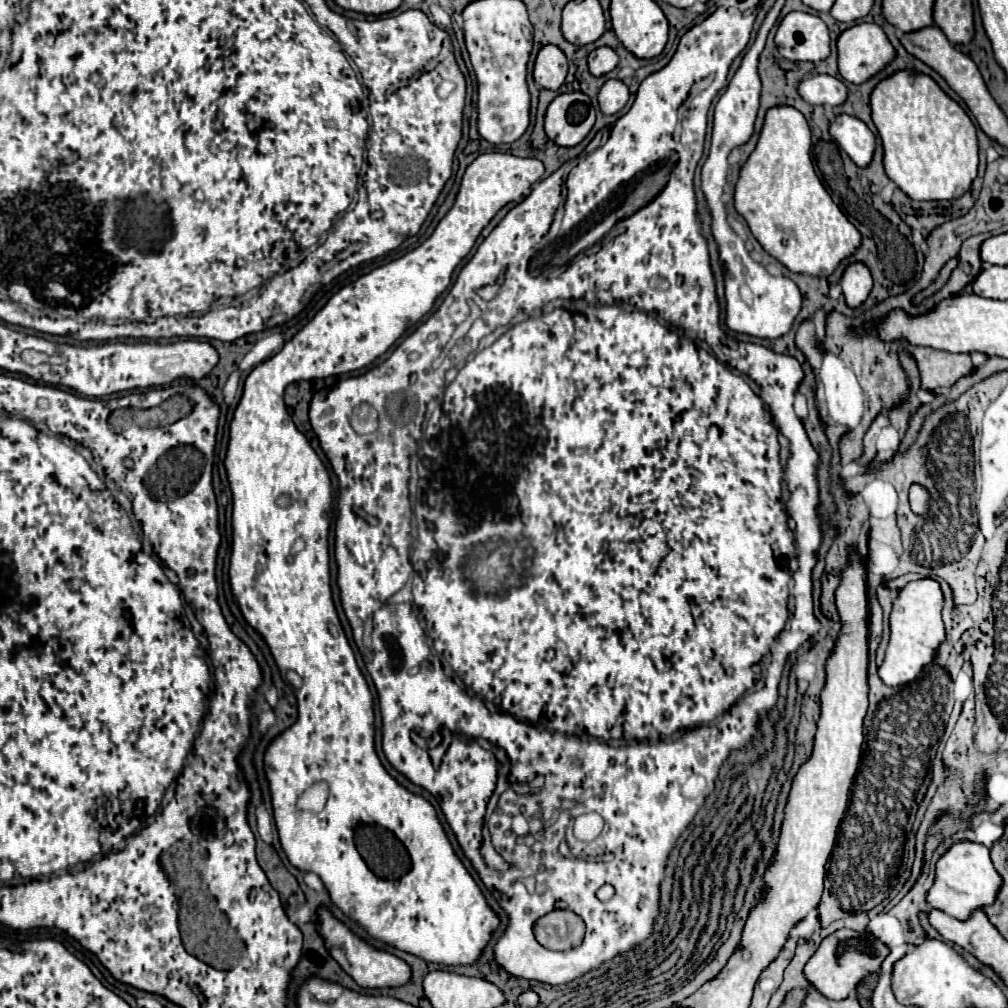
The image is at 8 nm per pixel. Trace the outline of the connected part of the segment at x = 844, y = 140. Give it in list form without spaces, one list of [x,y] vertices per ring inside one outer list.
[[[841,114],[833,120],[829,132],[831,132],[833,140],[839,144],[839,148],[845,150],[847,156],[859,168],[869,166],[873,152],[875,152],[875,136],[867,128],[865,122],[861,122],[859,118]]]

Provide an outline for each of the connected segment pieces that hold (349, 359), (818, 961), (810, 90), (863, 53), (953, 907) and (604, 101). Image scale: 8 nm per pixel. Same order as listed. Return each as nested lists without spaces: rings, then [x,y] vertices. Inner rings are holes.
[[[489,152],[489,154],[481,154],[477,156],[469,168],[465,170],[463,182],[459,186],[459,194],[457,200],[453,204],[453,208],[447,212],[447,216],[439,222],[439,226],[435,228],[435,232],[431,234],[431,238],[427,238],[419,248],[411,250],[409,254],[401,256],[399,260],[393,260],[385,266],[375,268],[373,272],[361,276],[359,280],[355,280],[353,284],[341,288],[289,342],[285,342],[283,350],[277,352],[275,356],[271,356],[269,360],[261,362],[245,380],[245,388],[243,388],[243,398],[235,410],[233,422],[231,422],[231,438],[229,438],[229,448],[227,448],[227,458],[225,458],[225,468],[227,468],[227,478],[233,490],[233,548],[231,548],[231,566],[229,566],[229,582],[231,582],[231,590],[233,596],[245,616],[245,620],[265,638],[265,642],[269,644],[269,650],[281,670],[281,674],[295,670],[301,678],[303,678],[303,686],[296,691],[298,718],[297,722],[287,728],[281,736],[277,736],[271,746],[265,752],[265,774],[269,780],[269,790],[271,790],[271,798],[273,798],[273,816],[275,816],[275,824],[279,830],[279,840],[281,846],[289,858],[289,862],[299,868],[301,872],[315,872],[329,896],[331,902],[351,920],[355,920],[371,938],[381,940],[389,946],[395,946],[397,950],[409,952],[413,956],[419,956],[427,962],[435,962],[435,964],[445,964],[445,966],[465,966],[465,964],[475,964],[479,960],[479,956],[483,954],[483,948],[487,946],[487,942],[491,940],[493,932],[499,926],[499,916],[491,910],[491,906],[487,904],[479,884],[473,880],[473,876],[469,874],[469,870],[465,868],[465,864],[459,860],[459,856],[455,854],[439,818],[437,812],[433,808],[433,804],[429,800],[425,800],[423,796],[411,794],[407,788],[403,788],[393,776],[389,776],[389,772],[383,768],[377,752],[375,752],[375,726],[373,726],[373,696],[369,692],[367,680],[363,676],[363,672],[359,670],[357,662],[355,662],[355,654],[349,646],[349,640],[345,638],[345,632],[341,632],[337,638],[329,632],[329,624],[333,620],[337,620],[337,610],[331,598],[331,578],[329,578],[329,520],[327,520],[327,512],[331,510],[331,480],[327,474],[325,464],[319,460],[317,452],[311,448],[311,444],[307,442],[307,438],[297,430],[297,426],[293,424],[285,402],[283,402],[283,392],[287,388],[287,384],[291,382],[301,382],[301,380],[315,380],[315,378],[329,378],[329,376],[339,376],[339,374],[347,374],[353,370],[361,370],[365,366],[369,366],[373,360],[377,360],[381,354],[385,354],[407,330],[407,322],[419,322],[435,304],[435,300],[447,290],[447,286],[451,284],[451,276],[453,270],[457,268],[457,264],[471,252],[471,248],[475,246],[475,240],[479,238],[481,230],[491,222],[491,218],[509,202],[517,202],[523,200],[529,192],[531,186],[541,180],[543,172],[541,172],[543,164],[537,158],[517,158],[511,154],[501,154],[501,152]],[[315,782],[327,782],[329,786],[329,798],[325,808],[319,814],[309,814],[309,812],[299,812],[295,808],[297,798]]]
[[[841,928],[821,942],[819,950],[805,966],[805,976],[829,1000],[845,1000],[851,994],[855,994],[857,986],[867,974],[875,974],[881,970],[881,964],[887,956],[889,956],[889,948],[873,934]]]
[[[813,76],[801,82],[801,98],[809,104],[841,106],[847,100],[847,86],[833,76]]]
[[[855,24],[837,40],[839,72],[847,82],[863,84],[881,72],[893,58],[895,48],[877,24]]]
[[[961,842],[951,846],[951,850],[937,862],[937,878],[927,894],[927,902],[957,920],[967,920],[971,912],[995,904],[1001,888],[1003,880],[989,858],[989,848],[973,842]]]
[[[607,80],[599,92],[599,106],[601,112],[611,116],[623,110],[629,100],[629,88],[621,80]]]

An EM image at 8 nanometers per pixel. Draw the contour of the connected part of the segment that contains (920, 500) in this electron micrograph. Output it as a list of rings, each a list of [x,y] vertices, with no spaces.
[[[913,484],[909,488],[909,502],[911,502],[911,510],[915,514],[925,514],[931,506],[931,494],[921,484]]]

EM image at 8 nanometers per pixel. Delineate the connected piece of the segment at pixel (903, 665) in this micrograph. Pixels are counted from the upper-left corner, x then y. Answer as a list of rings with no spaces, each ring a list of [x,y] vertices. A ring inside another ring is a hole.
[[[933,578],[909,582],[903,590],[899,590],[891,610],[891,640],[887,646],[885,662],[879,668],[879,676],[887,686],[901,686],[915,680],[921,670],[937,656],[939,644],[945,640],[941,608],[943,592],[939,582]]]

